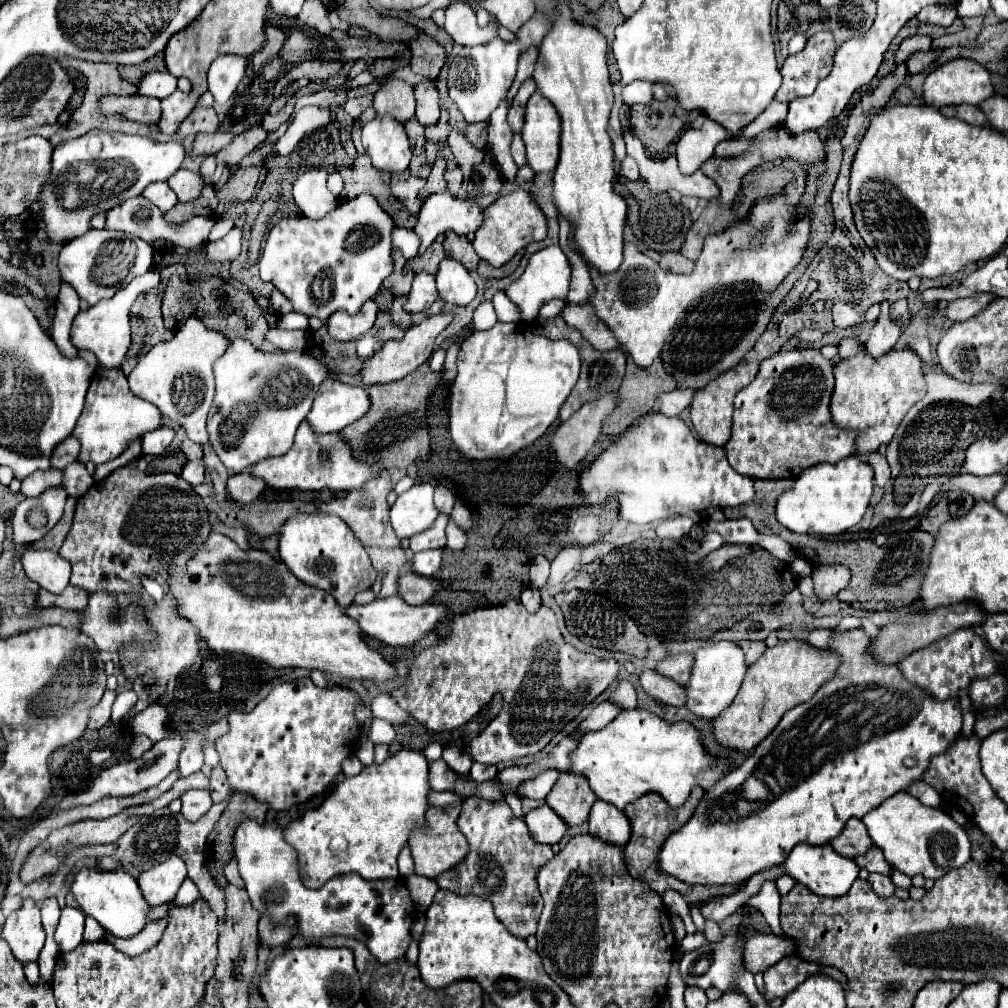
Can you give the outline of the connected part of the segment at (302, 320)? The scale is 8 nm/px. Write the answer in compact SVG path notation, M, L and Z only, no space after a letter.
M289 312L289 314L283 314L279 318L277 326L283 328L283 330L299 330L299 328L307 328L309 320L303 314L299 314L299 312Z

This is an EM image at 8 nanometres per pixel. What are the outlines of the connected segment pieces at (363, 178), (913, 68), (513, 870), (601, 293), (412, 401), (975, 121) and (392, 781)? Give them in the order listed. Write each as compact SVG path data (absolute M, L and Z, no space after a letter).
M367 154L357 156L351 168L343 168L340 172L345 184L341 193L341 201L351 199L359 193L371 192L381 204L381 208L393 216L397 226L403 226L403 228L415 226L417 216L409 214L405 204L393 196L389 188L389 174L375 170Z
M929 50L929 52L915 52L915 56L907 60L909 74L917 74L917 72L921 72L925 66L929 66L929 64L933 62L933 56L935 56L933 50Z
M467 798L463 800L457 826L469 842L469 852L455 870L447 870L435 878L437 886L463 896L475 894L487 898L493 902L499 922L505 924L511 934L519 938L535 934L543 908L543 900L537 890L537 872L553 858L551 846L535 844L529 836L525 820L515 818L507 802L491 804L483 798Z
M785 192L771 196L759 202L751 210L751 216L739 226L727 228L727 232L715 236L707 236L691 276L673 274L659 268L657 262L641 254L637 246L629 242L625 242L625 254L619 272L613 272L611 276L599 276L599 272L591 272L595 292L591 294L589 304L611 328L619 346L633 358L637 366L645 368L661 354L665 338L671 334L677 320L685 314L695 298L713 288L747 280L759 284L763 292L773 292L795 268L795 264L799 264L809 240L809 218L795 220L795 210L789 210L785 198Z
M427 362L401 380L371 386L371 412L367 412L367 416L359 418L355 424L349 424L343 432L339 432L339 436L345 440L345 444L349 444L353 456L367 464L407 468L417 458L427 458L429 426L425 422L425 410L427 398L437 386L443 386L443 372L433 374Z
M959 104L959 106L943 106L941 108L943 116L951 116L951 118L959 118L967 124L973 124L973 126L991 126L987 116L983 116L983 112L977 108L977 106L971 106L971 104Z
M399 750L397 754L389 756L383 764L365 766L361 774L335 782L319 808L307 810L301 818L293 820L283 830L285 842L291 844L297 852L299 876L303 884L315 890L321 888L329 878L347 872L355 872L363 880L397 878L397 856L401 848L405 846L405 842L417 826L425 826L425 810L429 806L427 792L427 758L421 752L413 750Z

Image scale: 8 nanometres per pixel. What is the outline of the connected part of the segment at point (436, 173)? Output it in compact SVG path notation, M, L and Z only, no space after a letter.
M442 157L437 158L427 178L427 190L429 190L429 192L439 192L439 190L445 188L445 170L446 160Z

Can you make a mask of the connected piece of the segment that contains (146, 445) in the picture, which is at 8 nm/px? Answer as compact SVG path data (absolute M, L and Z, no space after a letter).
M161 426L153 432L147 432L143 436L143 454L155 454L155 456L163 454L167 450L167 446L171 444L173 436L175 436L175 430L165 428L165 426Z

